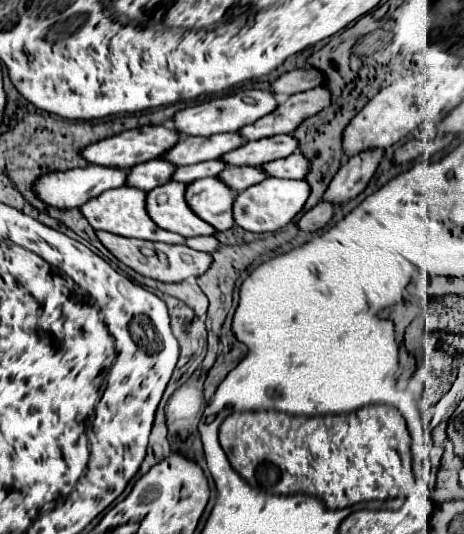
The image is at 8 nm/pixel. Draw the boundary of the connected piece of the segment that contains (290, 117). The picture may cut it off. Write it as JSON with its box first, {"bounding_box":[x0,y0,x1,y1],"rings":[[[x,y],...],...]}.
{"bounding_box":[242,86,330,140],"rings":[[[318,86],[314,90],[306,90],[290,96],[282,102],[270,116],[256,120],[256,124],[248,124],[242,130],[242,136],[248,140],[260,140],[276,134],[292,134],[306,118],[316,116],[318,112],[330,106],[330,90],[328,86]]]}

